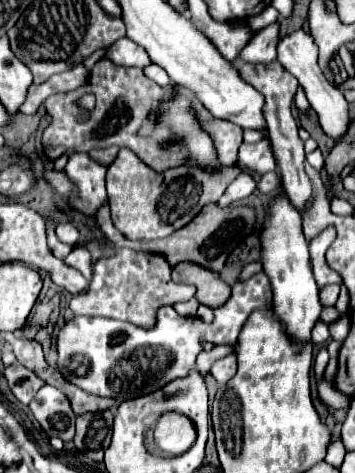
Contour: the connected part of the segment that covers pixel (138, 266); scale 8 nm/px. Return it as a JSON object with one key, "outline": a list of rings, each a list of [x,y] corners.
{"outline":[[[132,249],[116,250],[116,258],[110,262],[96,262],[94,274],[88,290],[70,300],[74,314],[86,316],[108,316],[116,320],[126,320],[136,326],[152,328],[156,324],[156,310],[160,306],[174,306],[178,302],[190,300],[194,296],[194,286],[174,284],[170,278],[170,266],[160,254],[138,252]]]}

